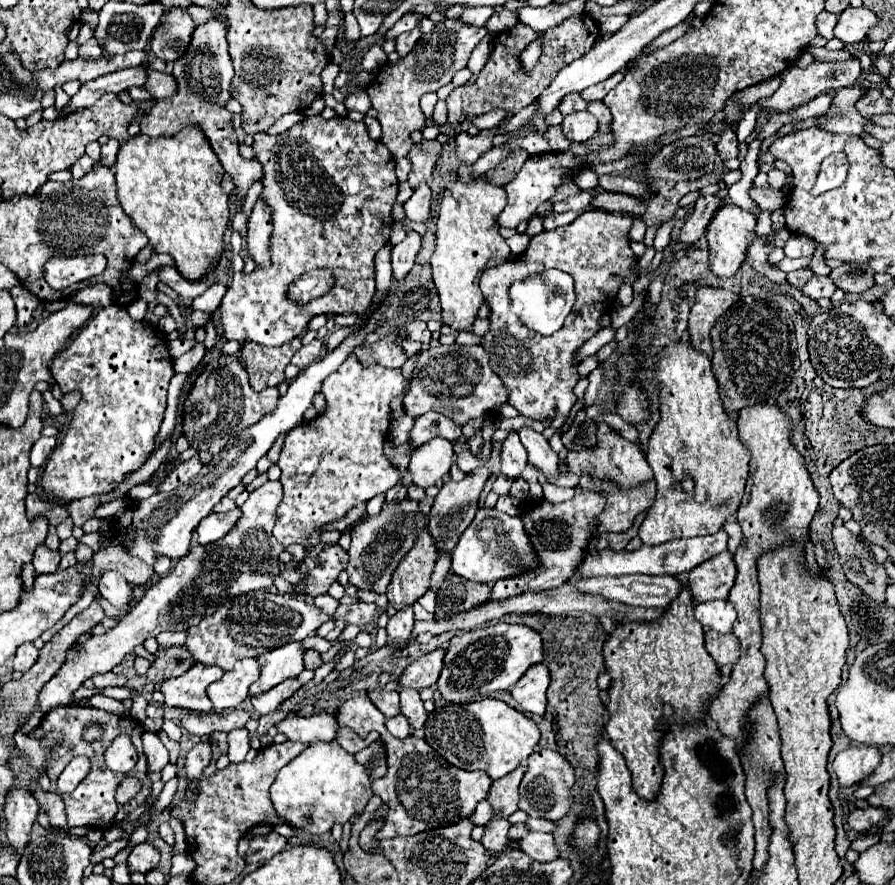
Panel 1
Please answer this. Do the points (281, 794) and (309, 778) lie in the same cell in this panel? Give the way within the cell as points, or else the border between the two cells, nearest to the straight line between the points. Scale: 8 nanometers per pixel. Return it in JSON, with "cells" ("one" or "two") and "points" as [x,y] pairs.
{"cells":"one","points":[[295,793]]}

